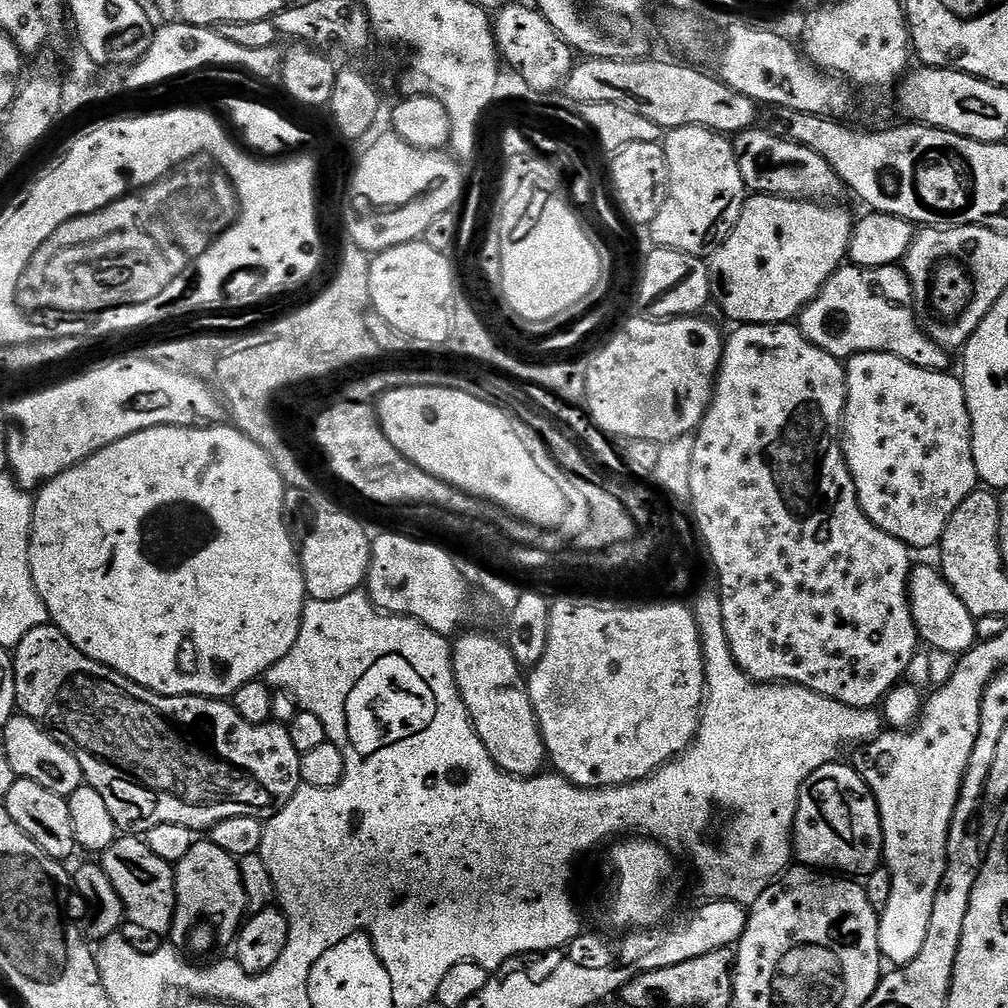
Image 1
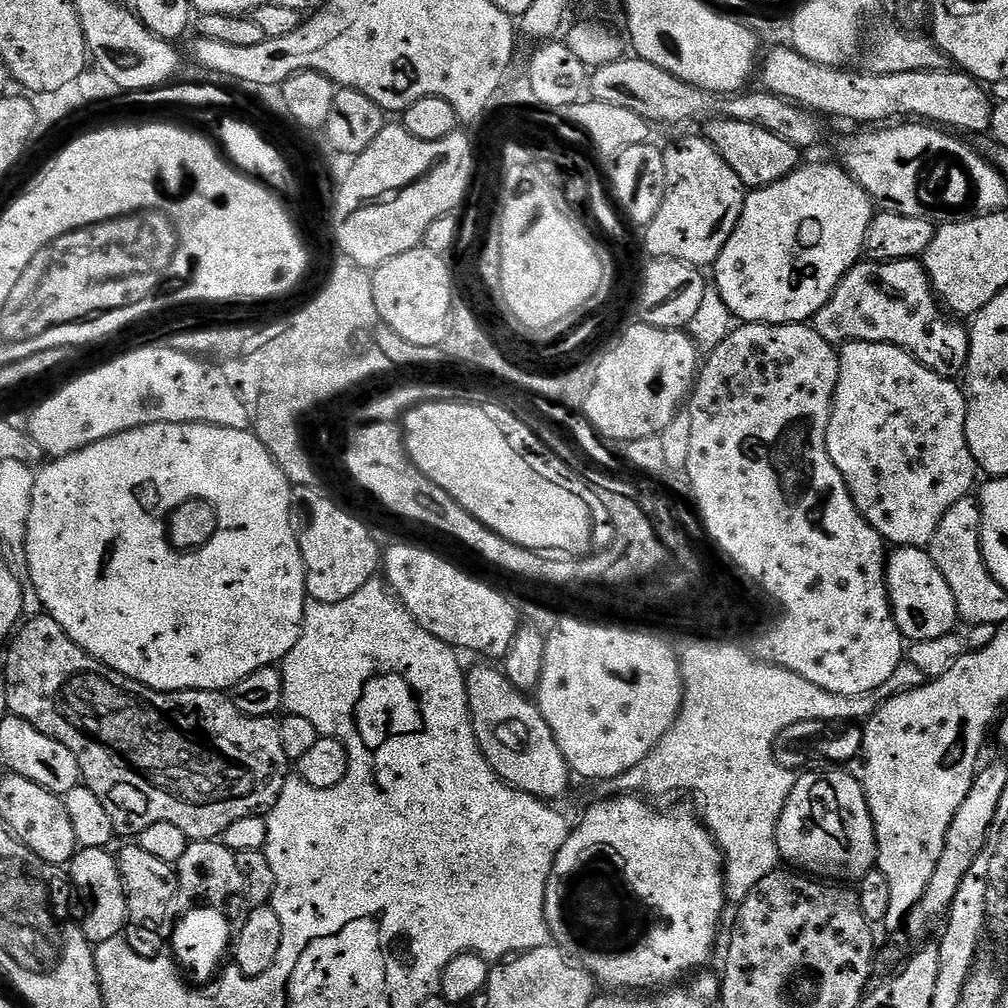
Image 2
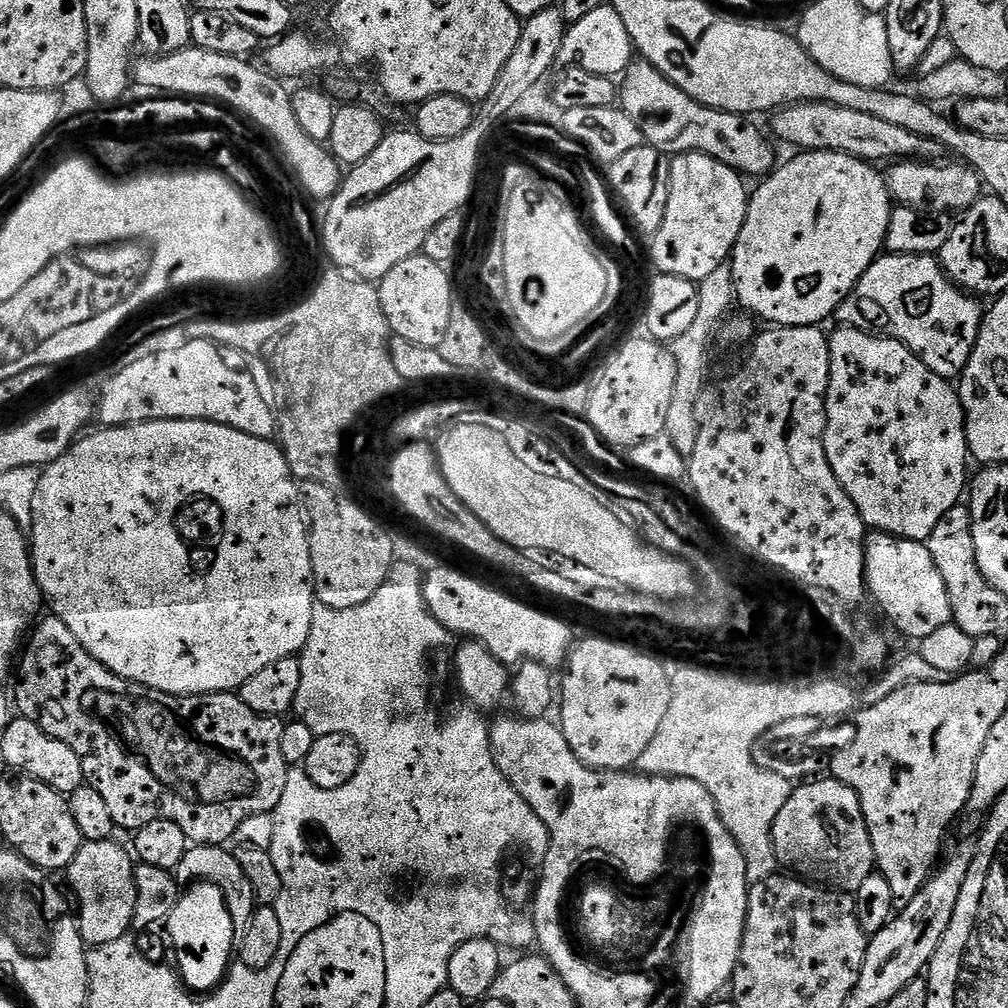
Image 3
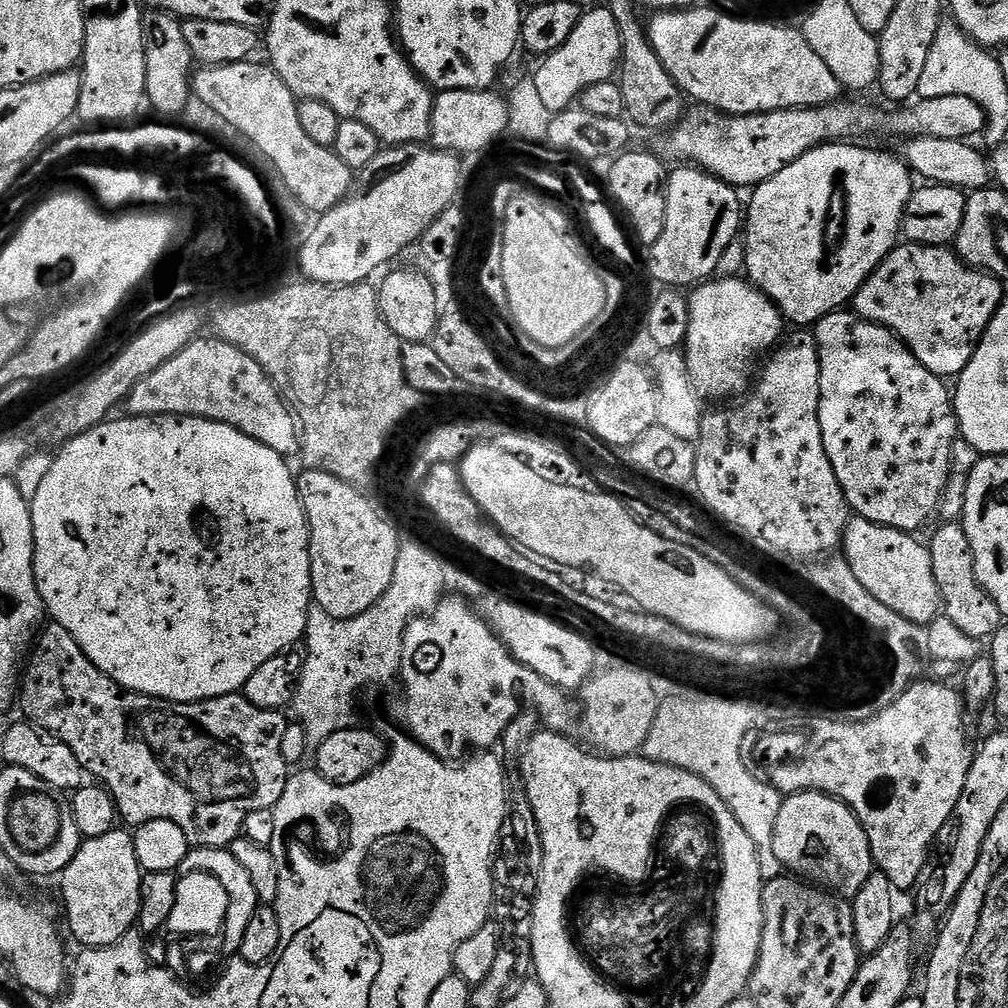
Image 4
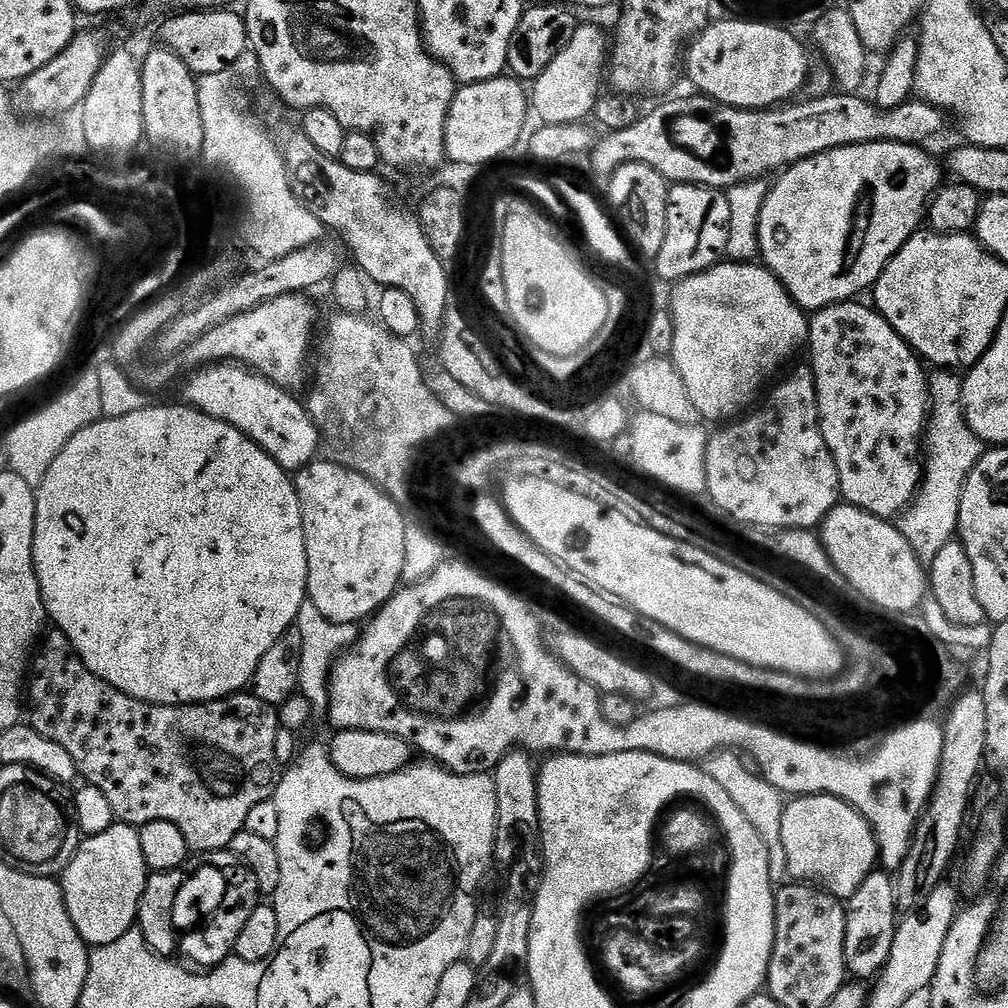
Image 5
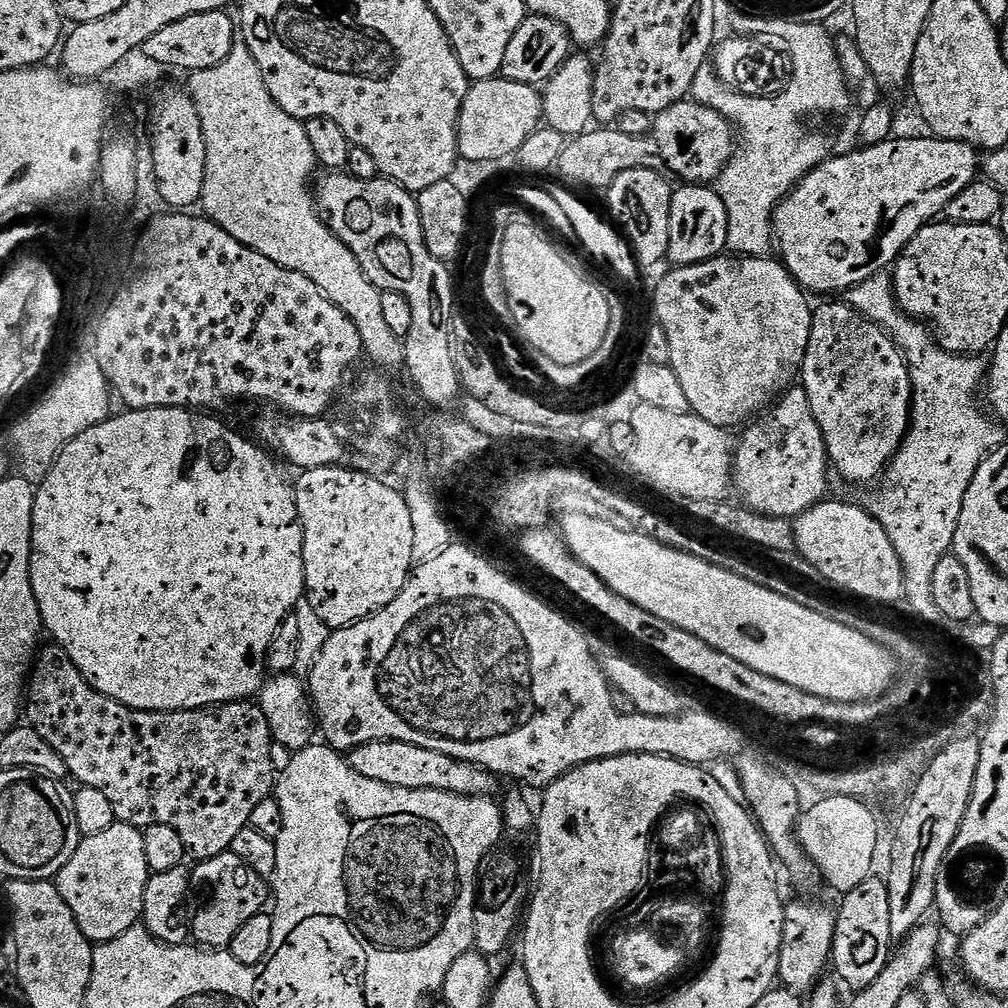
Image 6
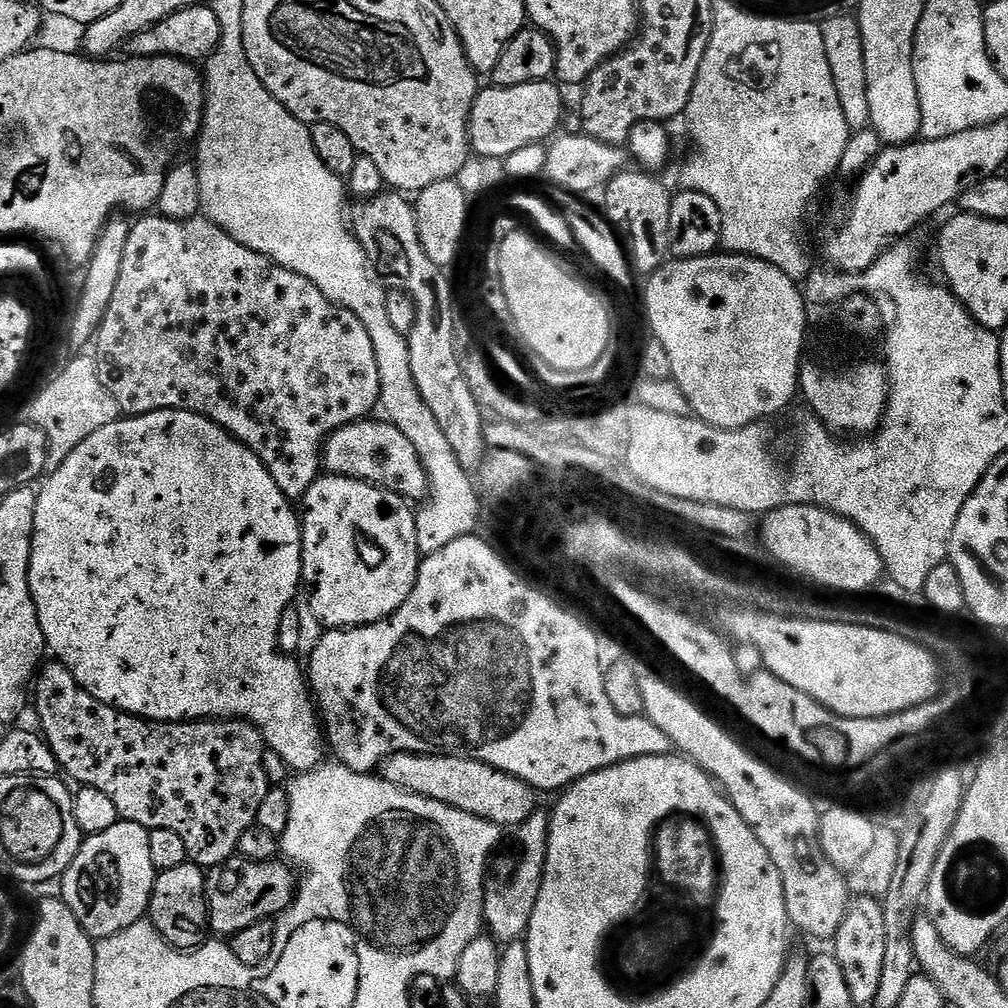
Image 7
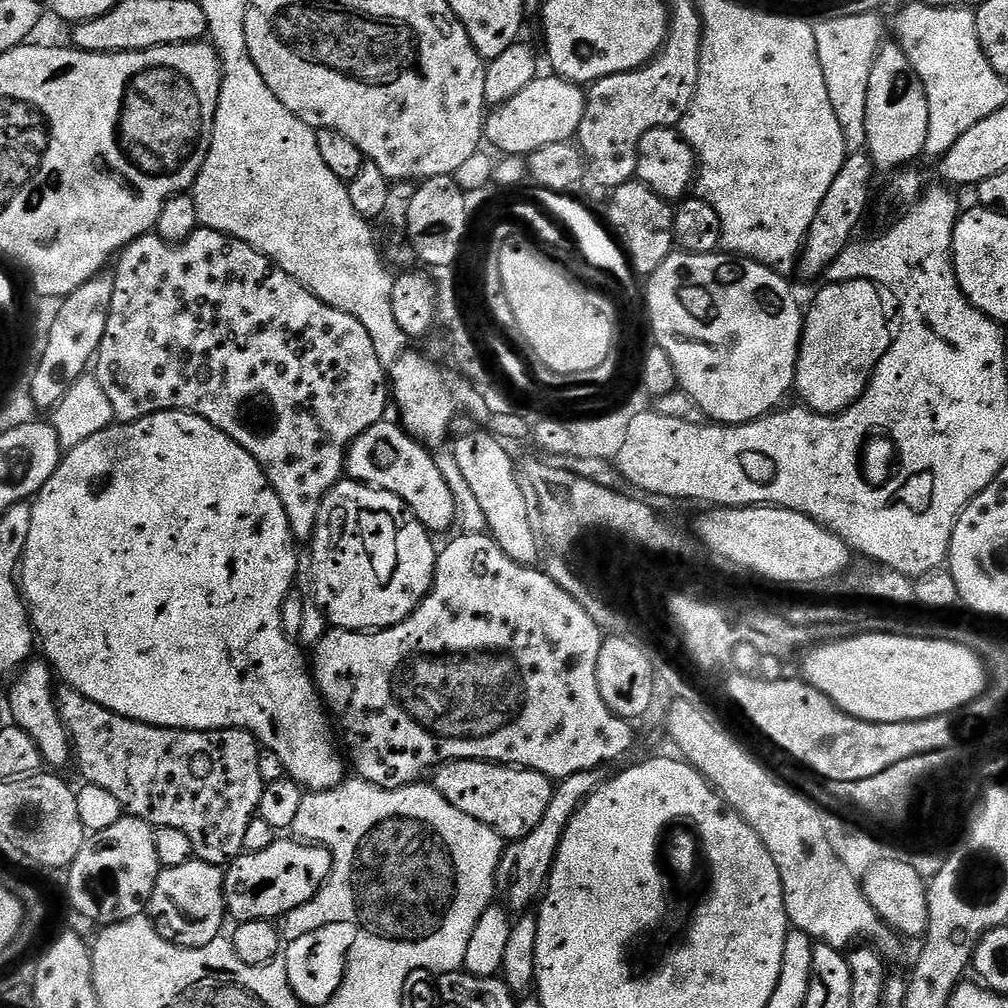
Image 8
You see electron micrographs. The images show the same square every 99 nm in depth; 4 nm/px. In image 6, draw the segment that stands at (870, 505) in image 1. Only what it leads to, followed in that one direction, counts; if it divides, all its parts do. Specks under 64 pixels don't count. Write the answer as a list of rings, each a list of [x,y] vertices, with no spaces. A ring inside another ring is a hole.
[[[843,302],[824,304],[812,313],[810,342],[806,346],[799,379],[806,390],[806,398],[810,398],[810,410],[814,410],[814,418],[822,430],[831,467],[835,471],[837,468],[841,478],[852,484],[875,481],[896,457],[912,419],[912,379],[908,377],[908,363],[900,347],[884,329],[850,305]]]

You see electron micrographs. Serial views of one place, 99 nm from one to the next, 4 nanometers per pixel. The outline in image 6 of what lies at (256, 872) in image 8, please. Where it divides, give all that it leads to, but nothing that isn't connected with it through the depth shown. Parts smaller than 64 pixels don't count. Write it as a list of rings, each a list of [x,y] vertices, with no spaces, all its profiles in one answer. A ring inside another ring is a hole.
[[[231,850],[215,856],[209,860],[201,860],[195,865],[194,876],[197,881],[205,880],[212,887],[212,897],[208,900],[208,905],[190,920],[190,936],[199,947],[209,950],[227,949],[228,943],[234,938],[234,934],[238,934],[238,929],[246,922],[250,922],[250,918],[254,918],[254,914],[265,911],[266,905],[270,900],[270,884],[265,877],[254,874],[254,870],[250,870],[250,866],[246,866],[246,862],[242,862]]]

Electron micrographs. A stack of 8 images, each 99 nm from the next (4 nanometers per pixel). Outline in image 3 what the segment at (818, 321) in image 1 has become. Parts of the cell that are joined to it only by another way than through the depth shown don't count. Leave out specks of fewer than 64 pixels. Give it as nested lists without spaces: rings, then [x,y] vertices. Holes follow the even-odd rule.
[[[881,254],[868,267],[866,274],[854,286],[848,299],[843,300],[836,307],[835,323],[840,326],[860,328],[864,332],[883,334],[891,340],[902,342],[918,359],[934,374],[943,380],[955,381],[964,375],[966,366],[970,362],[970,354],[978,342],[980,323],[984,321],[985,309],[980,308],[981,301],[975,295],[969,294],[957,284],[949,280],[944,273],[939,259],[935,255],[927,256],[897,256],[895,254]]]

